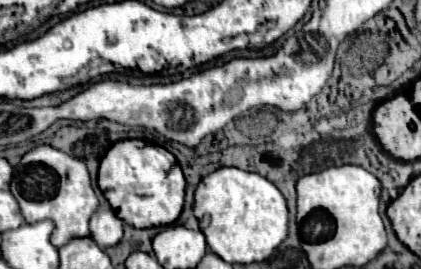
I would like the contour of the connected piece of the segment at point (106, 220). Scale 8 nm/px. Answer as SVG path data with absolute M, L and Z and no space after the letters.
M98 209L90 219L90 237L104 249L122 239L122 221L112 209Z

